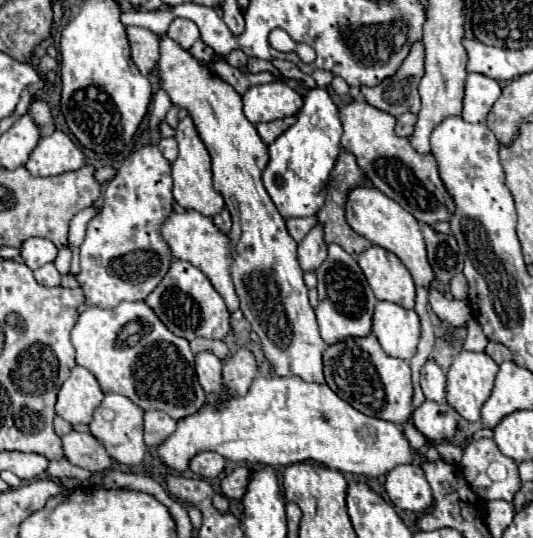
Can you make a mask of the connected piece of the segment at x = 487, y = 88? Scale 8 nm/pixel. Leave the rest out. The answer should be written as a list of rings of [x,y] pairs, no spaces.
[[[468,74],[466,94],[464,94],[464,122],[486,122],[486,116],[500,96],[500,86],[496,80],[482,74]]]

